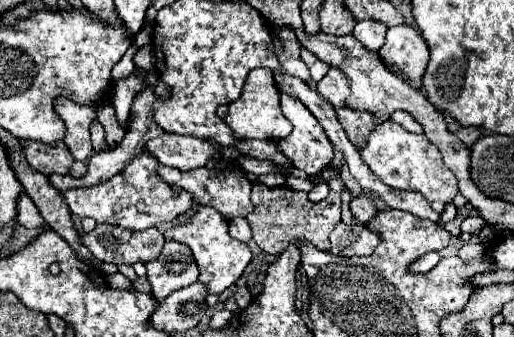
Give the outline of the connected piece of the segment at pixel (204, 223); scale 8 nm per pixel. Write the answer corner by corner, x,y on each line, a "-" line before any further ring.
202,205
190,217
190,221
178,223
178,225
166,229
164,237
172,239
172,241
180,241
180,243
190,247
190,251
192,251
192,255
196,259
196,265
200,269
198,283
206,285
208,293
212,293
212,295
220,295
224,289
228,289
232,283
236,283
238,277
244,273
246,265
252,259
250,247
246,243
236,241
236,239
230,237
226,217
222,213
218,213
218,211
212,211
212,207
208,207
208,205

